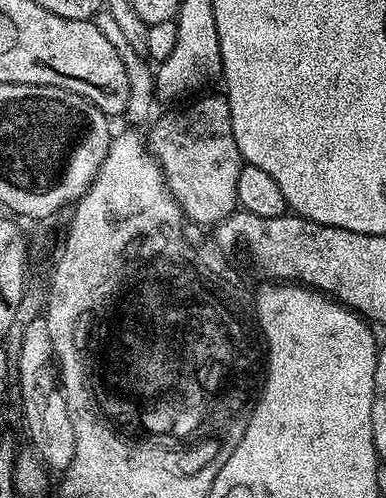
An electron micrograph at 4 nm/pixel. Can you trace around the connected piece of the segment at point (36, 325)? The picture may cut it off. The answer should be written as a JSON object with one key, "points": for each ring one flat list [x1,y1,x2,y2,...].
{"points":[[44,316,33,318,25,330,20,355,19,378,16,383,21,389,19,405,22,408,28,436,33,444,31,445,33,451,47,469,64,472,75,455,76,436,65,393,58,387,52,336]]}

